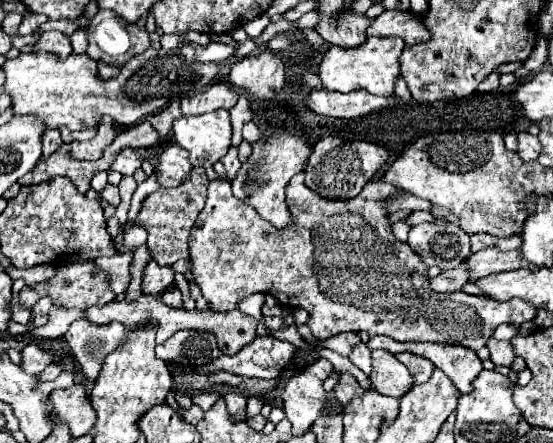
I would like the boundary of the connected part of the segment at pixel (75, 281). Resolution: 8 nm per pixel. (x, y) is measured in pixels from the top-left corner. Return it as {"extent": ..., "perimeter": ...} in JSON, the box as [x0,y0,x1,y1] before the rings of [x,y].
{"extent":[19,262,115,310],"perimeter":[[[75,262],[75,264],[67,264],[63,268],[57,270],[57,274],[43,284],[37,284],[37,288],[29,288],[25,286],[19,294],[19,304],[23,308],[33,308],[35,302],[43,296],[49,296],[53,300],[53,306],[63,306],[63,308],[79,308],[85,310],[89,306],[103,306],[115,299],[115,294],[107,284],[107,278],[101,274],[99,268],[93,266],[93,262]]]}

